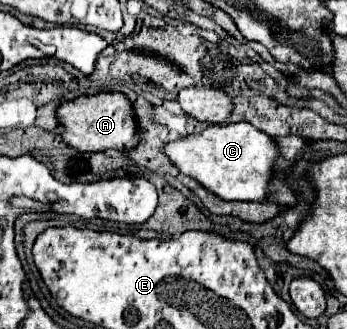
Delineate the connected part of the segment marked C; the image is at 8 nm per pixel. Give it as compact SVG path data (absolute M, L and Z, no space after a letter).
M248 122L238 124L212 124L200 134L190 134L164 146L166 156L186 176L198 180L206 190L214 192L222 200L244 200L244 202L266 202L270 178L274 174L276 158L280 148L274 138L256 130Z

